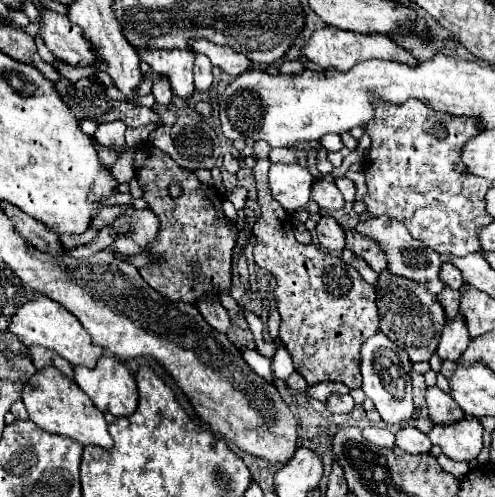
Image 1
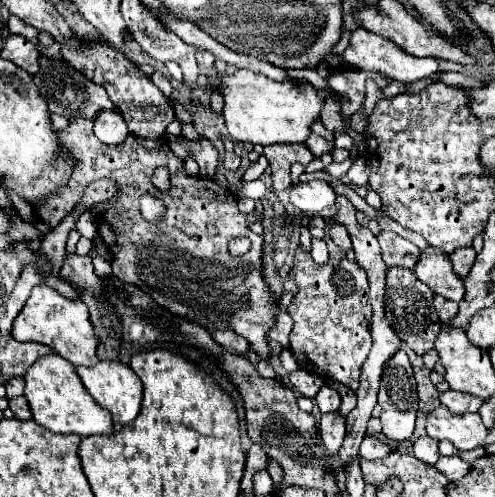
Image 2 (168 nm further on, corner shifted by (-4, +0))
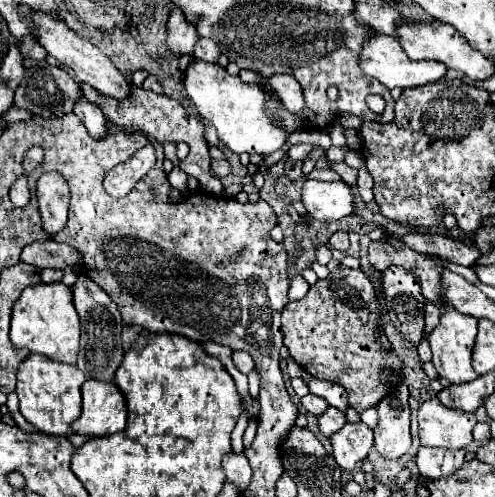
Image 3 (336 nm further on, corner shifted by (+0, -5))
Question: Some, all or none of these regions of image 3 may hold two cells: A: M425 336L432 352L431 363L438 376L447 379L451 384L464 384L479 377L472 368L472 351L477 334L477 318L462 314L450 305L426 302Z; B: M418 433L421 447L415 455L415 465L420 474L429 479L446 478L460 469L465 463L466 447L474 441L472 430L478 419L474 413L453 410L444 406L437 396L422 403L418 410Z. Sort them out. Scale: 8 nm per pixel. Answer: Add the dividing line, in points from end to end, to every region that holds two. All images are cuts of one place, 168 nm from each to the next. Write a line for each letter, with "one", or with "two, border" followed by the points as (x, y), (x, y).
A: two, border (441, 304), (439, 321), (426, 335)
B: two, border (421, 446), (436, 446), (450, 450), (461, 448), (463, 450)

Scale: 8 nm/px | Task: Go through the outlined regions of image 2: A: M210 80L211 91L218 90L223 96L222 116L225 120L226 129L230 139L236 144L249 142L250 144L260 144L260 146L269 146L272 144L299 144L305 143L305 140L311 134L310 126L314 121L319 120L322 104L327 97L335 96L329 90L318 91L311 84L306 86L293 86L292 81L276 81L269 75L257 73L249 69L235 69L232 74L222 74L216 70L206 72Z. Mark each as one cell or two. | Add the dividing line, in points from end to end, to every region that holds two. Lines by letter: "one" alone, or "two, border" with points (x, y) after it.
A: one

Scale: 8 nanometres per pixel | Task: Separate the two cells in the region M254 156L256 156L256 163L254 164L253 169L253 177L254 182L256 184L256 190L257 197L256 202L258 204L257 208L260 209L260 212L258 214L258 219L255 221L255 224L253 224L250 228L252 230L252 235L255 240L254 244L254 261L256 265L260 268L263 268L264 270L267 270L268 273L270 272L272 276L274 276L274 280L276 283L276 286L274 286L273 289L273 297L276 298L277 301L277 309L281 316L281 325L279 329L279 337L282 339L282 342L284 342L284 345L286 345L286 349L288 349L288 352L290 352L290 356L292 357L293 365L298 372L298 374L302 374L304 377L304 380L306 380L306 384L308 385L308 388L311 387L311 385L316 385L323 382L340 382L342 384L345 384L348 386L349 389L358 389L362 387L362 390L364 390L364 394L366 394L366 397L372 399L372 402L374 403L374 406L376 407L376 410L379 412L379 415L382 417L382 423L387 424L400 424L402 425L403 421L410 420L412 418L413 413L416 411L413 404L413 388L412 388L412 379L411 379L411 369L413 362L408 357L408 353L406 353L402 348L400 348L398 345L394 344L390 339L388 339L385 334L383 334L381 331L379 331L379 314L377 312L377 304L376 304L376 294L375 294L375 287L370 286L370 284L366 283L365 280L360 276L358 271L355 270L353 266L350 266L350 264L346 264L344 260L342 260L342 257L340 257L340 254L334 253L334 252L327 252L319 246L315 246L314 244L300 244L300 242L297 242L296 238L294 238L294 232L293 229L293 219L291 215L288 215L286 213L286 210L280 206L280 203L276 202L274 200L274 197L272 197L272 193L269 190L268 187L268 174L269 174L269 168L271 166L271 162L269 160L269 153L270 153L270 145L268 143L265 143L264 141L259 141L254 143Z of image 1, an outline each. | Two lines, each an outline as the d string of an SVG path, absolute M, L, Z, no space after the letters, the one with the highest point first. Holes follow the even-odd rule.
M259 141L254 143L254 156L256 156L256 163L254 164L253 169L253 177L254 182L256 184L256 190L257 197L256 202L258 204L257 208L260 209L260 212L258 214L258 219L255 221L255 224L253 224L250 228L252 230L252 235L255 240L254 244L254 261L256 265L260 268L263 268L264 270L267 270L268 273L270 272L272 276L274 276L274 280L276 283L276 286L274 286L273 289L273 297L276 298L277 301L277 309L281 316L281 325L279 329L279 337L282 339L282 342L284 342L284 345L286 345L286 349L288 349L288 352L290 352L290 356L292 357L293 365L298 372L298 374L302 374L304 377L304 380L306 380L306 384L308 385L308 388L311 387L311 385L316 385L323 382L340 382L342 384L345 384L348 386L349 389L358 389L361 387L362 384L362 375L360 373L359 369L359 351L360 347L363 347L363 343L365 340L369 338L369 336L372 336L372 334L376 334L376 332L379 331L379 314L377 312L377 304L376 304L376 294L375 294L375 287L370 286L370 284L366 283L365 280L360 276L358 271L355 270L353 266L350 266L350 264L346 264L344 260L342 260L342 257L340 257L340 254L334 253L334 252L327 252L319 246L315 246L314 244L300 244L300 242L297 242L296 238L294 238L294 232L293 229L293 219L291 215L288 215L286 213L286 210L280 206L280 203L276 202L274 200L274 197L272 197L272 193L269 190L268 187L268 174L269 174L269 168L271 166L271 162L269 160L269 153L270 153L270 145L268 143L265 143L264 141Z
M381 331L369 336L360 347L359 369L362 375L362 390L372 399L376 410L382 417L382 423L400 424L410 420L416 411L413 404L411 369L413 362L402 348L394 344Z

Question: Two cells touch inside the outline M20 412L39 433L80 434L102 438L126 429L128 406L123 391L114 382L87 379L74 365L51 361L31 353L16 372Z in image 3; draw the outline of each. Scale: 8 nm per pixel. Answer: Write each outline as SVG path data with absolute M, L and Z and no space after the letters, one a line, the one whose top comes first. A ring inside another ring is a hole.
M31 353L20 365L18 372L16 372L16 378L15 392L19 399L20 412L24 415L26 421L29 421L37 429L37 432L66 437L76 434L73 426L82 413L81 388L87 380L85 373L82 373L74 365L51 361L44 355Z
M87 379L81 395L82 413L73 426L76 434L102 438L126 429L128 406L116 383Z

